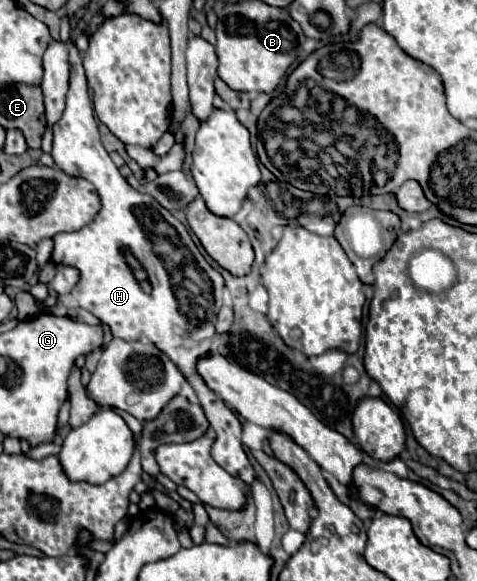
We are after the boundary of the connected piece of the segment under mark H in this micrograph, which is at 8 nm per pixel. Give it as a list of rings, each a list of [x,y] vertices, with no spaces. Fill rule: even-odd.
[[[68,41],[66,43],[68,53],[70,53],[70,91],[66,97],[66,109],[62,119],[54,125],[54,149],[52,157],[56,161],[56,167],[62,169],[66,175],[78,175],[88,179],[100,197],[100,211],[90,221],[86,227],[74,233],[58,233],[54,235],[54,253],[52,261],[54,263],[64,263],[80,269],[80,283],[74,287],[72,295],[76,297],[78,305],[82,309],[88,309],[94,313],[102,323],[110,325],[112,335],[126,339],[126,341],[140,341],[140,339],[150,339],[158,349],[162,349],[182,371],[182,375],[188,379],[192,389],[196,391],[200,405],[210,421],[210,425],[216,429],[216,443],[212,445],[212,459],[228,473],[234,477],[242,479],[244,483],[252,485],[254,483],[254,469],[242,449],[240,435],[242,435],[242,425],[232,411],[228,403],[224,403],[198,375],[196,363],[200,357],[210,355],[212,351],[212,339],[216,335],[216,313],[222,307],[222,287],[224,279],[222,275],[202,257],[194,241],[190,239],[186,227],[172,219],[170,225],[178,231],[180,241],[190,249],[194,255],[198,267],[208,275],[212,281],[212,303],[206,305],[202,313],[192,313],[184,315],[180,313],[176,295],[170,285],[170,275],[164,269],[160,257],[152,251],[152,241],[148,239],[144,227],[140,225],[140,213],[144,213],[144,195],[138,193],[128,185],[128,181],[120,175],[118,167],[112,163],[108,151],[104,149],[98,133],[98,125],[94,119],[94,109],[92,109],[92,99],[88,93],[86,85],[86,75],[82,67],[82,55],[78,47]],[[124,251],[130,251],[140,265],[144,267],[148,275],[150,289],[142,289],[142,285],[134,279],[134,273],[130,265],[126,263]]]

